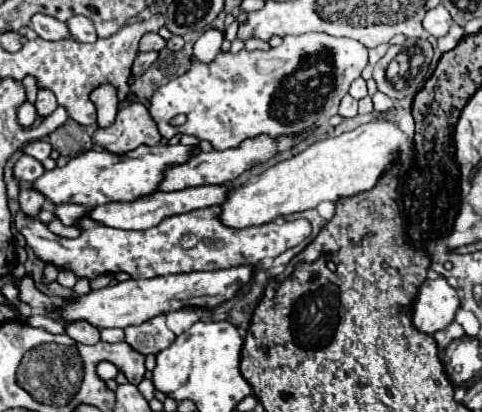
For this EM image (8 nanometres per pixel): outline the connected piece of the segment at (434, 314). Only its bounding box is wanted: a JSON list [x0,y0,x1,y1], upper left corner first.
[413,276,459,334]

